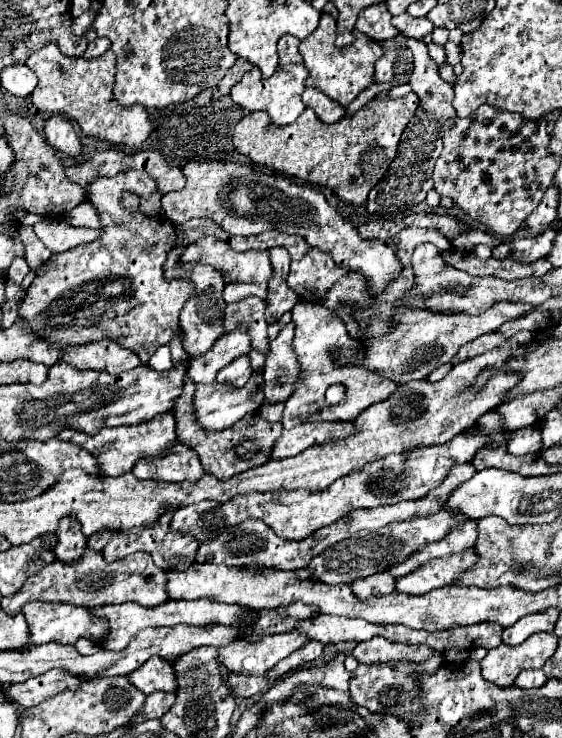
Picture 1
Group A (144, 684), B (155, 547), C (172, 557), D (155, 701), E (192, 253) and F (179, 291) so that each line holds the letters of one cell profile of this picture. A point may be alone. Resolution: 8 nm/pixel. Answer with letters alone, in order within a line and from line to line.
A
B C
D
E
F

